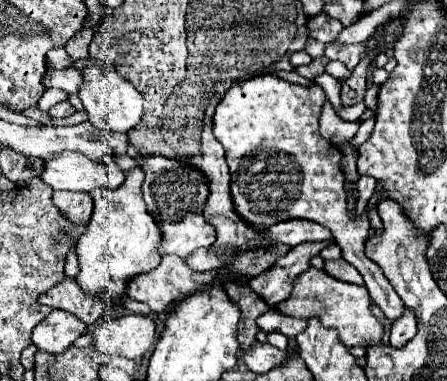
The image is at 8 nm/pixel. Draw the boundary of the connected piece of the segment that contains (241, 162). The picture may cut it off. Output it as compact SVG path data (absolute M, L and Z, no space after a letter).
M259 75L249 81L235 83L223 97L223 101L215 109L213 117L213 133L217 141L225 147L227 163L231 169L231 199L235 213L257 233L265 231L267 227L287 221L287 219L309 219L315 221L327 229L331 229L335 243L341 247L341 255L347 263L351 263L361 277L365 279L365 287L369 289L369 295L373 303L381 307L385 317L389 321L395 321L403 315L403 301L395 293L395 289L389 285L387 277L383 275L381 267L375 265L371 259L365 257L365 241L370 223L367 211L375 209L377 203L382 199L382 193L375 191L369 199L363 214L351 219L347 215L347 195L343 191L343 173L339 169L341 151L325 141L319 135L319 115L321 105L325 101L325 93L321 87L301 87L293 85L277 75Z

